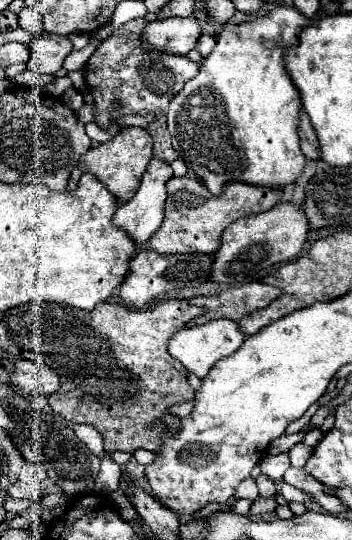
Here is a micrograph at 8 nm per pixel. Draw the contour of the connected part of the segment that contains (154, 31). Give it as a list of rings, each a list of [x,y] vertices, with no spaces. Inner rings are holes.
[[[194,16],[154,20],[144,28],[144,46],[186,56],[192,48],[196,48],[200,32],[200,24]]]

